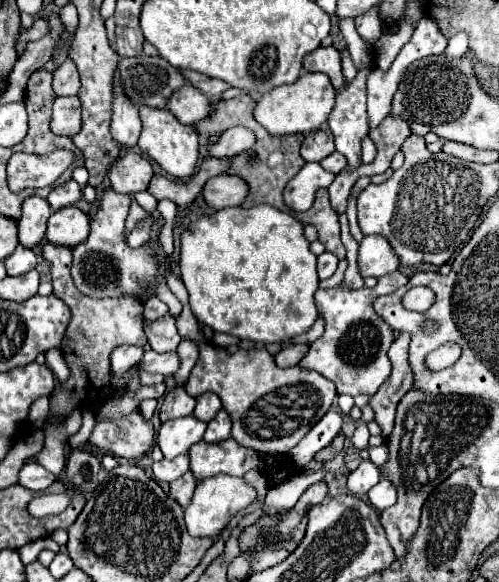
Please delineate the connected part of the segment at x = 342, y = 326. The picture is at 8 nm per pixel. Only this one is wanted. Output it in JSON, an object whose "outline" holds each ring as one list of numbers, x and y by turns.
{"outline":[[394,271,392,275,384,275,378,279,378,285,374,289,362,287,362,289,346,289,342,285,336,285,332,289,318,289,316,291,316,305,320,311,320,317,326,321,324,335,310,343,308,355,300,361,302,369,312,369,324,375,326,379,332,379,336,385,336,393,342,395,374,395,378,387,390,377,390,359,388,359,388,347,394,341,394,331,390,325,384,325,382,317,374,313,372,301,380,295,394,293,398,287,408,283,408,275,402,271]]}

